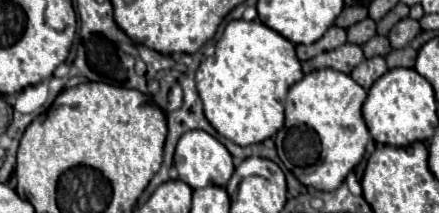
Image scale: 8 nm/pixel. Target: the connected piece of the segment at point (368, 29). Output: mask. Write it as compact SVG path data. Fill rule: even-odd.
M370 17L348 29L348 41L356 43L356 45L364 45L374 35L376 35L376 23Z

